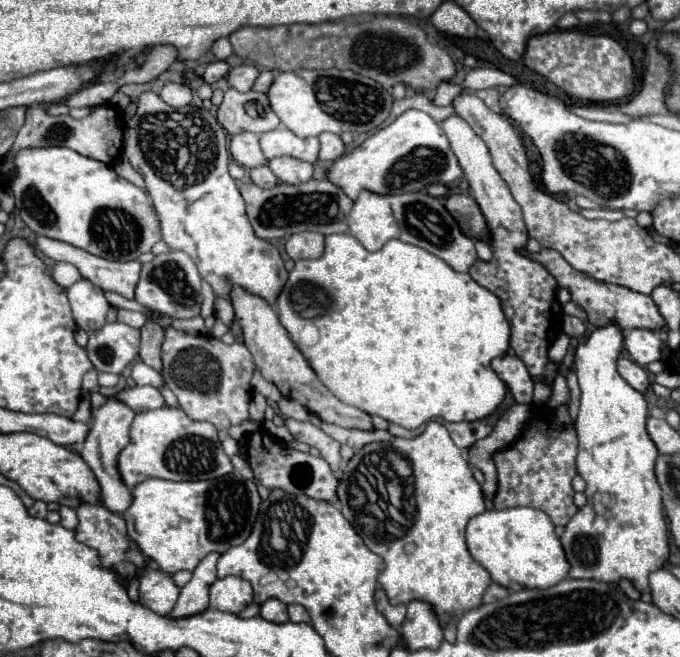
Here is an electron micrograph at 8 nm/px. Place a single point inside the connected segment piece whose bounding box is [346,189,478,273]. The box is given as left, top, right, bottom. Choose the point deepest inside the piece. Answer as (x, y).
(417, 218)

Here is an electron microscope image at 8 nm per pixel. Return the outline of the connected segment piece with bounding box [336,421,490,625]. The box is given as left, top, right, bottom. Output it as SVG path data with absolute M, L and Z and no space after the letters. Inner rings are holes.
M430 421L418 437L394 437L390 445L412 465L416 514L410 525L402 525L390 515L388 493L384 487L386 477L382 477L370 461L376 447L368 445L354 451L354 465L344 467L336 495L342 505L342 515L352 523L366 547L384 559L386 567L380 573L378 583L392 605L410 603L414 599L428 601L444 625L454 613L462 615L480 605L482 595L490 585L488 571L478 565L464 547L468 521L486 511L482 487L474 479L464 451L454 445L446 427L438 421Z

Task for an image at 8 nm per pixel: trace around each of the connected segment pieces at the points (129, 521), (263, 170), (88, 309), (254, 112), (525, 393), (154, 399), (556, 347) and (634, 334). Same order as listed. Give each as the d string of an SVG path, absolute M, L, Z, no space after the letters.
M238 471L230 473L228 477L218 477L212 481L164 481L164 479L144 479L132 489L132 503L122 513L130 539L138 545L138 549L156 561L160 569L168 573L176 571L194 571L194 567L212 551L224 553L230 547L236 547L246 541L248 533L252 531L252 525L256 521L260 505L260 495L256 491L256 485L248 479L244 479Z
M262 165L262 167L254 167L254 169L250 169L250 179L252 179L258 187L262 187L262 189L270 189L270 187L274 187L274 185L278 183L276 175L268 169L268 165Z
M80 279L72 287L68 287L66 293L74 321L80 329L90 333L106 323L106 313L110 303L106 301L104 293L98 287L94 287L88 279Z
M228 89L224 93L224 101L216 113L220 125L230 133L266 133L280 127L278 115L272 111L266 93L248 91L240 93L236 89Z
M506 353L502 357L496 357L492 361L492 369L506 383L506 387L510 389L516 403L532 403L534 383L532 383L532 377L530 377L526 365L516 355Z
M132 387L132 389L122 389L116 395L120 401L130 405L136 413L148 411L148 409L158 409L164 407L164 397L156 387Z
M562 333L562 337L558 337L556 343L550 347L548 361L550 363L560 363L564 359L564 355L566 355L566 349L568 349L568 335Z
M632 329L626 333L626 351L630 353L632 361L636 361L638 365L646 367L652 361L658 361L662 357L662 347L664 341L658 339L658 335L654 331L646 331L646 329Z

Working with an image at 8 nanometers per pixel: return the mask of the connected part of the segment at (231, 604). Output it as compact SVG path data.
M222 577L210 586L209 606L228 613L240 613L252 603L252 585L242 577Z

